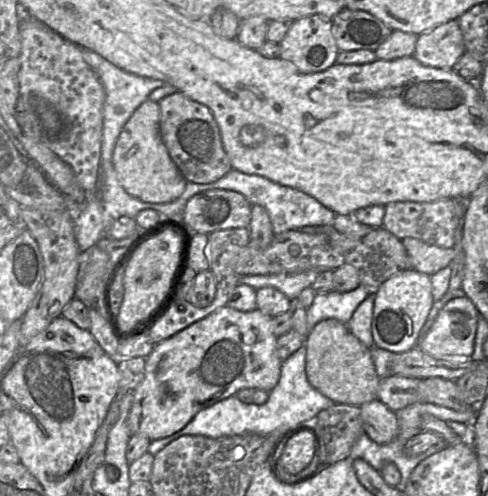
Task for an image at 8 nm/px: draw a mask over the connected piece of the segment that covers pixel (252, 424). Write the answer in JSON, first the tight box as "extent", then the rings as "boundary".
{"extent":[148,344,335,455],"boundary":[[[303,344],[296,352],[282,361],[279,381],[275,388],[269,392],[266,403],[262,405],[243,403],[235,395],[220,400],[199,411],[180,431],[171,436],[151,441],[148,451],[155,455],[170,442],[183,435],[220,438],[256,433],[260,435],[281,434],[282,438],[300,424],[312,424],[320,411],[331,407],[335,403],[311,386],[307,380],[305,365],[306,347]]]}

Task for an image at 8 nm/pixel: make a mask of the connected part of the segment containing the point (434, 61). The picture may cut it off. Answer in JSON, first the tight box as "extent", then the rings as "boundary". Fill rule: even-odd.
{"extent":[413,19,465,69],"boundary":[[[456,19],[418,35],[413,57],[425,66],[451,69],[464,53],[465,43]]]}

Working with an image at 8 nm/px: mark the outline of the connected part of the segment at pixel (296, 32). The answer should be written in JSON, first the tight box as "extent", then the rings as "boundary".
{"extent":[279,15,340,73],"boundary":[[[319,15],[293,20],[279,47],[280,58],[293,63],[303,73],[317,73],[328,69],[336,63],[340,51],[333,36],[331,20]]]}

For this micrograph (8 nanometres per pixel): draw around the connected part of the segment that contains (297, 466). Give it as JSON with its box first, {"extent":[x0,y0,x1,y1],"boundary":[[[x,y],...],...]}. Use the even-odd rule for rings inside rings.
{"extent":[281,432,314,475],"boundary":[[[292,432],[281,453],[281,466],[287,473],[297,475],[310,464],[314,453],[314,439],[310,432]]]}

